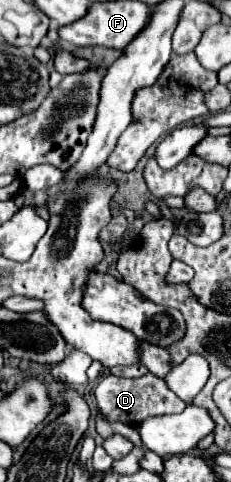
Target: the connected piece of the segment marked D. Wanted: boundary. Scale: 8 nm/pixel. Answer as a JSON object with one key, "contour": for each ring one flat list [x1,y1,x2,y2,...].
{"contour":[[147,373,141,379,125,379,112,374,107,375,97,385,95,399,97,399,97,407,99,407,99,411,101,411,101,415,103,415,105,421,121,421,121,423,133,423,133,425,139,425,147,417,181,413,187,407,185,401,181,401,167,387,165,379,155,377,153,373]]}

